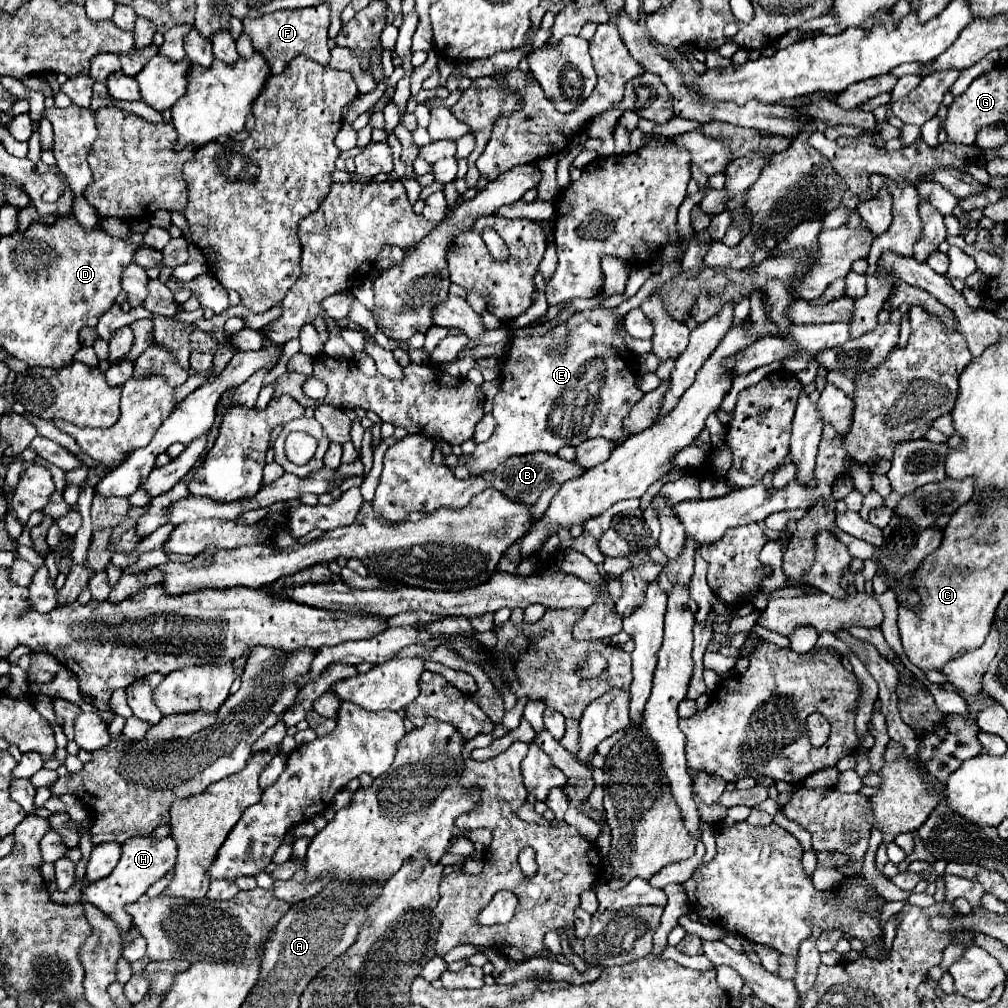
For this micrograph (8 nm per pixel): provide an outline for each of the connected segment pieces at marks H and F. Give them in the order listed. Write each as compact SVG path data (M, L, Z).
M132 837L122 845L122 857L114 871L88 885L88 891L84 893L84 901L96 905L104 915L108 915L114 923L122 927L122 931L128 931L132 927L130 915L126 915L124 905L134 903L140 895L148 891L152 883L156 883L168 869L172 869L176 863L176 843L170 837Z
M320 3L306 9L286 9L262 15L258 19L244 19L244 33L252 37L254 49L262 51L272 67L272 73L280 73L288 61L296 55L304 55L320 65L328 65L330 49L328 49L328 25L330 25L330 7L328 3Z

